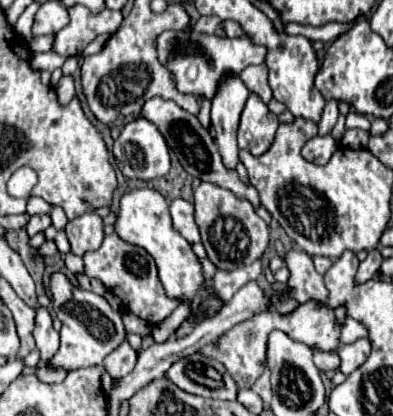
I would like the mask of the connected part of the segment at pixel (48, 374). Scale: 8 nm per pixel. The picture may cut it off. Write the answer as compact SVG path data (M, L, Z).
M49 367L40 368L37 371L37 376L40 381L48 384L60 383L67 375L67 371L63 368L58 368L57 370Z

